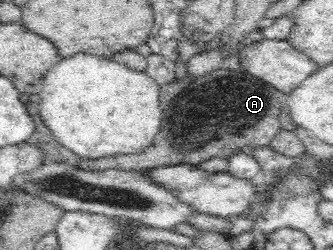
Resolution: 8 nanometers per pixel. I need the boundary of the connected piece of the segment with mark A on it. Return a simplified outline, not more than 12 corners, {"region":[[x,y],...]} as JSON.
{"region":[[238,71],[194,78],[137,154],[81,169],[198,165],[267,146],[288,95]]}

